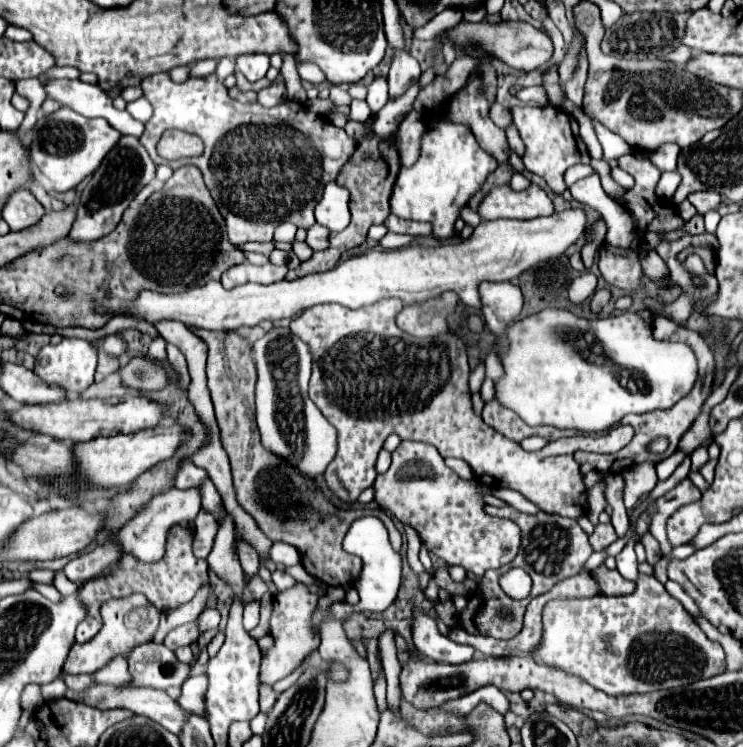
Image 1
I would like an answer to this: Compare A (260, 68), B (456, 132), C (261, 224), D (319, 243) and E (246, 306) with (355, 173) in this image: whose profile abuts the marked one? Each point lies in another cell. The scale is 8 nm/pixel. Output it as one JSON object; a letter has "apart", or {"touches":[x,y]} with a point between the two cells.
{"A":"apart","B":{"touches":[392,190]},"C":{"touches":[347,160]},"D":{"touches":[328,245]},"E":{"touches":[314,273]}}

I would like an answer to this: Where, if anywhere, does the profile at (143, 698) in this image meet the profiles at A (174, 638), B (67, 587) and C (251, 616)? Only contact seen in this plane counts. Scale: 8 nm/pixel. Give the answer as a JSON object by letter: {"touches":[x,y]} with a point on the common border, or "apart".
{"A":"apart","B":"apart","C":"apart"}

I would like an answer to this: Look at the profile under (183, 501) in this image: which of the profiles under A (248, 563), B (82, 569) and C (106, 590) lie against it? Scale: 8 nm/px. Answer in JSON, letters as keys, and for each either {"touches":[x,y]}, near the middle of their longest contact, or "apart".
{"A":"apart","B":{"touches":[117,547]},"C":{"touches":[165,546]}}

